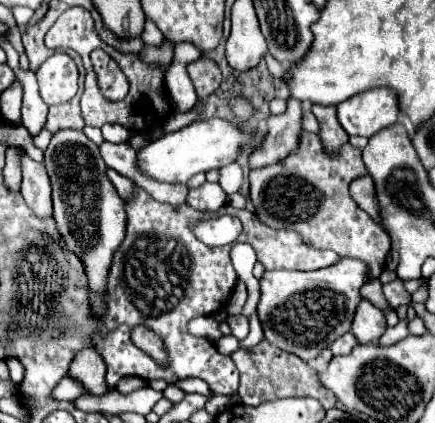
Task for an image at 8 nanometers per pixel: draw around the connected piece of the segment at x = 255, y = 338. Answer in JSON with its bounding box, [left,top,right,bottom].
[239,314,263,348]

